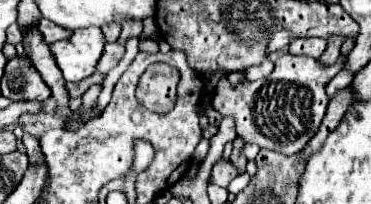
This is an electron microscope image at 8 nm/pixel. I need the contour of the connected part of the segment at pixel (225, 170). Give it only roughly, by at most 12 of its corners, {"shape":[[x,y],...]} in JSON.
{"shape":[[218,160],[210,182],[226,188],[238,176],[230,160]]}

